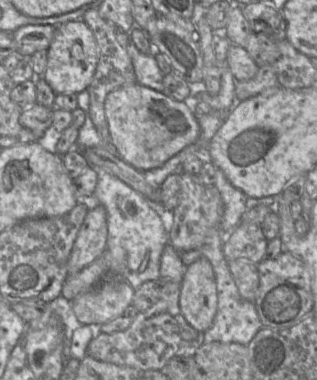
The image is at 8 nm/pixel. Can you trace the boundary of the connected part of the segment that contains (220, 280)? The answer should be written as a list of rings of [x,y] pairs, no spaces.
[[[219,227],[213,228],[208,232],[203,244],[199,248],[181,253],[181,260],[185,266],[189,266],[200,257],[205,257],[211,263],[215,274],[218,306],[212,326],[204,332],[204,343],[237,343],[247,346],[263,328],[263,325],[257,314],[255,303],[244,299],[234,282],[228,267],[228,261],[222,251],[225,238],[226,235]]]

